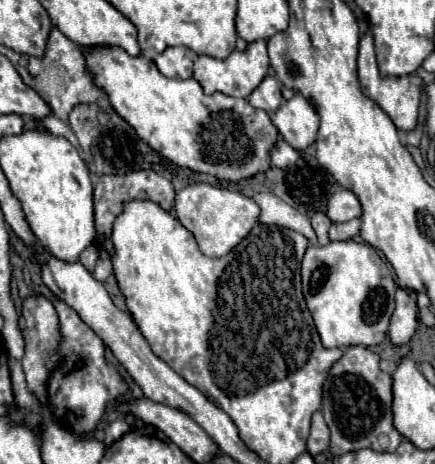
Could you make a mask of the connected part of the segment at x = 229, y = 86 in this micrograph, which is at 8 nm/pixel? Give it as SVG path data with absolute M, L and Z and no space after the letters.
M258 40L248 44L248 48L244 52L232 52L226 60L218 60L212 56L198 56L196 64L194 64L194 78L200 82L200 86L204 88L206 94L214 94L214 92L224 92L228 96L236 96L236 98L248 98L252 94L252 90L264 80L264 76L268 74L268 52L266 52L266 42Z

